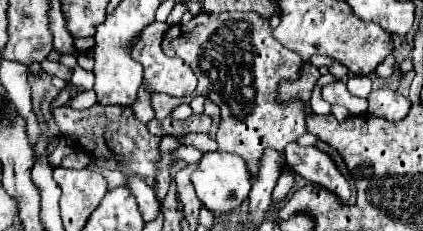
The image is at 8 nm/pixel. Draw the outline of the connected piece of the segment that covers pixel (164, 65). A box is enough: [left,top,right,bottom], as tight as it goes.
[133,21,197,97]

